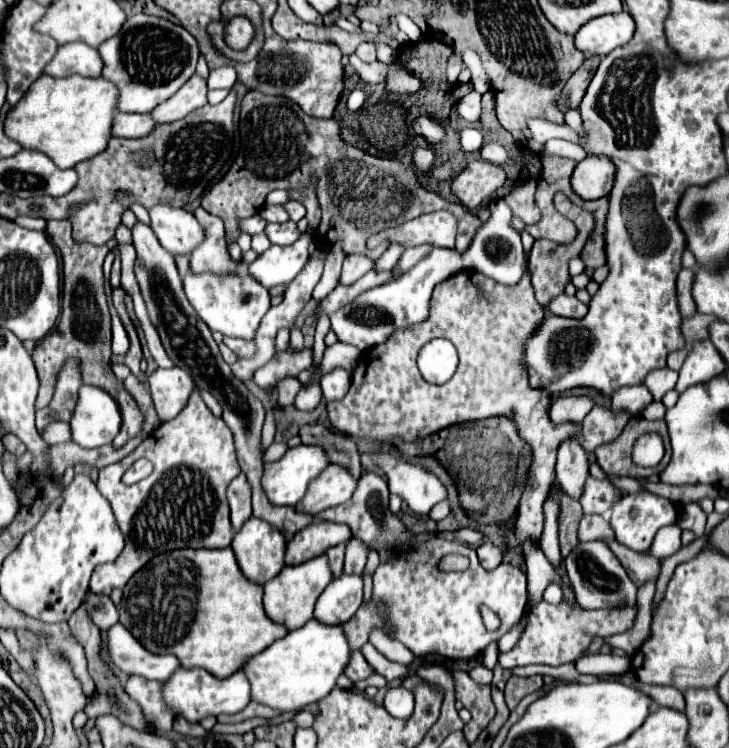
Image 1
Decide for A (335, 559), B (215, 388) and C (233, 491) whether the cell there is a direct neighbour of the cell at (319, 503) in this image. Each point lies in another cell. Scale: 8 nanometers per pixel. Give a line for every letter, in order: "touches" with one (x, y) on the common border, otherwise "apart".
A: apart
B: touches (303, 512)
C: apart

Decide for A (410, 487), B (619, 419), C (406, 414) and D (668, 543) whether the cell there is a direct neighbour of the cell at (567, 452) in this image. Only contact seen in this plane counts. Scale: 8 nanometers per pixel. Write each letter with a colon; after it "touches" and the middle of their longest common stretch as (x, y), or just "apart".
A: apart
B: touches (582, 445)
C: touches (557, 454)
D: apart

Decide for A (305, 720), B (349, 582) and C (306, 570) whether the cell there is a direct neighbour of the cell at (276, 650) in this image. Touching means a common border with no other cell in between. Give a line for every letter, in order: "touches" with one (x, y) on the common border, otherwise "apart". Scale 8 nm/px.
A: touches (302, 708)
B: touches (325, 624)
C: touches (302, 625)

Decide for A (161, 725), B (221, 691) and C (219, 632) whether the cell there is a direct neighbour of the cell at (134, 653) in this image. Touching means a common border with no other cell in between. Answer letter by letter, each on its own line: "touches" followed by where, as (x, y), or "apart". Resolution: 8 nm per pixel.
A: touches (144, 677)
B: touches (169, 674)
C: touches (144, 646)

